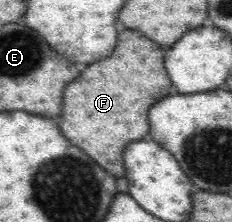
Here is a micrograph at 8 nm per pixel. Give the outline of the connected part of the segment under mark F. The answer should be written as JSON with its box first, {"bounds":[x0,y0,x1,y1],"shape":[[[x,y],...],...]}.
{"bounds":[59,31,175,177],"shape":[[[123,31],[117,35],[117,45],[111,57],[89,65],[73,83],[69,83],[63,91],[63,111],[59,117],[61,133],[79,149],[83,149],[93,161],[97,161],[109,175],[123,177],[123,151],[125,145],[131,141],[143,139],[143,135],[149,131],[147,123],[147,111],[149,107],[165,97],[165,95],[175,95],[173,85],[165,73],[163,67],[163,51],[157,43],[149,41],[143,37],[139,31]]]}

